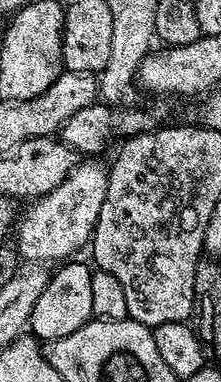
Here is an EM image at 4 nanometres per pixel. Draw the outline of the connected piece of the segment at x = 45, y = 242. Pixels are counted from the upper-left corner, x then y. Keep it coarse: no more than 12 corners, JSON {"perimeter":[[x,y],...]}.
{"perimeter":[[80,161],[17,223],[20,260],[88,246],[108,168]]}

